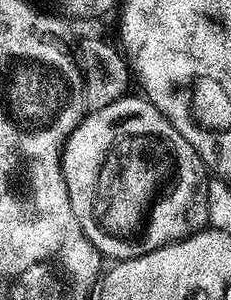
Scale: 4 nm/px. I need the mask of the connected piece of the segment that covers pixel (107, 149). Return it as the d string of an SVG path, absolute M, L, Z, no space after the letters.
M122 96L116 102L87 112L86 116L82 118L82 122L72 131L72 135L68 135L66 145L62 148L62 174L64 183L68 187L68 199L72 199L72 211L76 211L76 219L80 223L84 235L96 246L103 258L114 261L127 261L133 257L148 255L160 247L182 241L185 237L191 237L193 233L207 228L210 219L208 195L206 194L208 170L199 159L192 143L188 143L188 139L184 139L184 135L180 135L180 131L176 131L176 127L172 127L172 123L168 123L165 115L154 104L146 100L145 96L132 96Z

